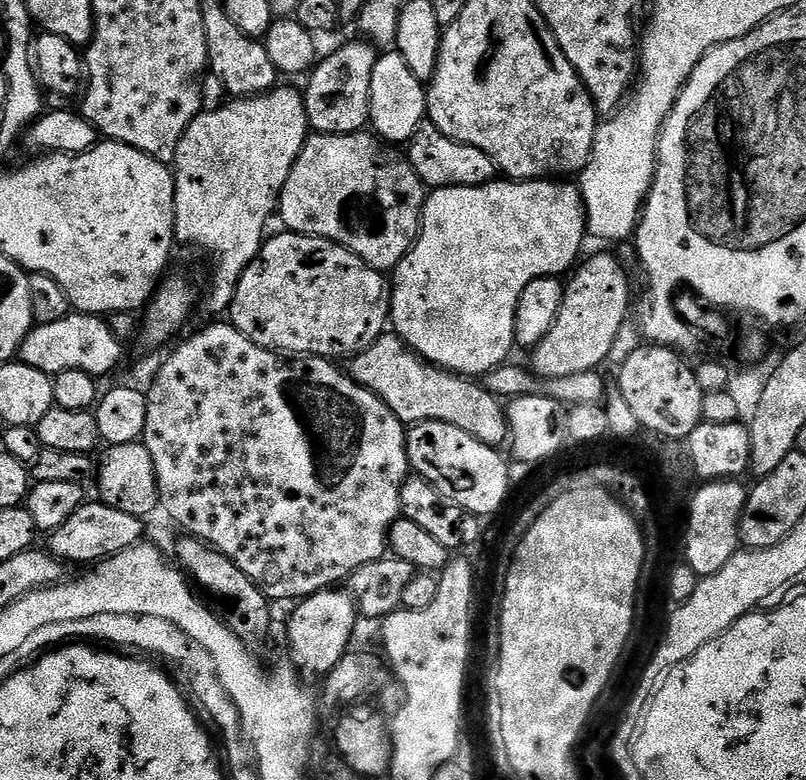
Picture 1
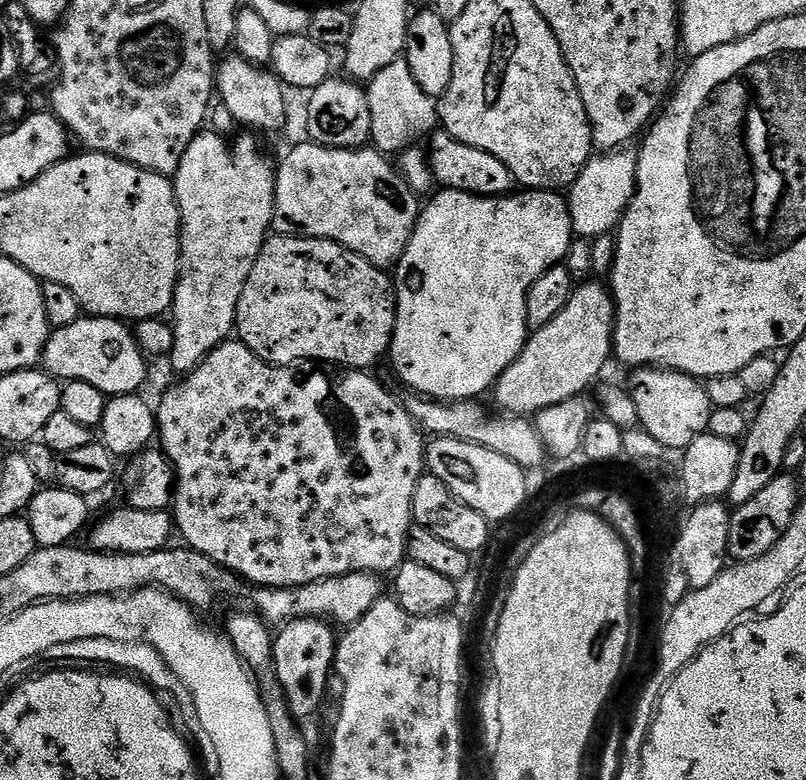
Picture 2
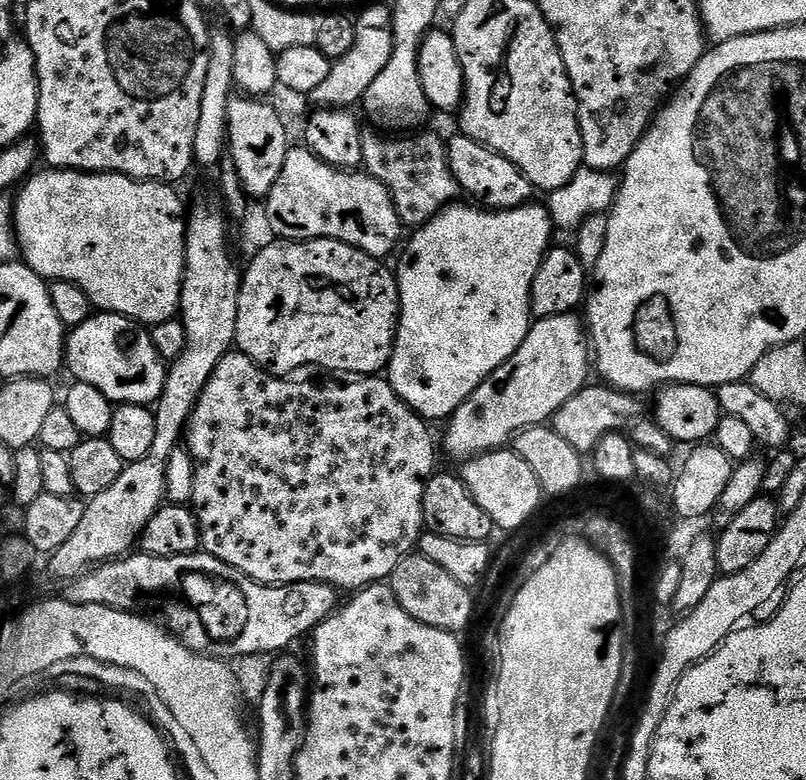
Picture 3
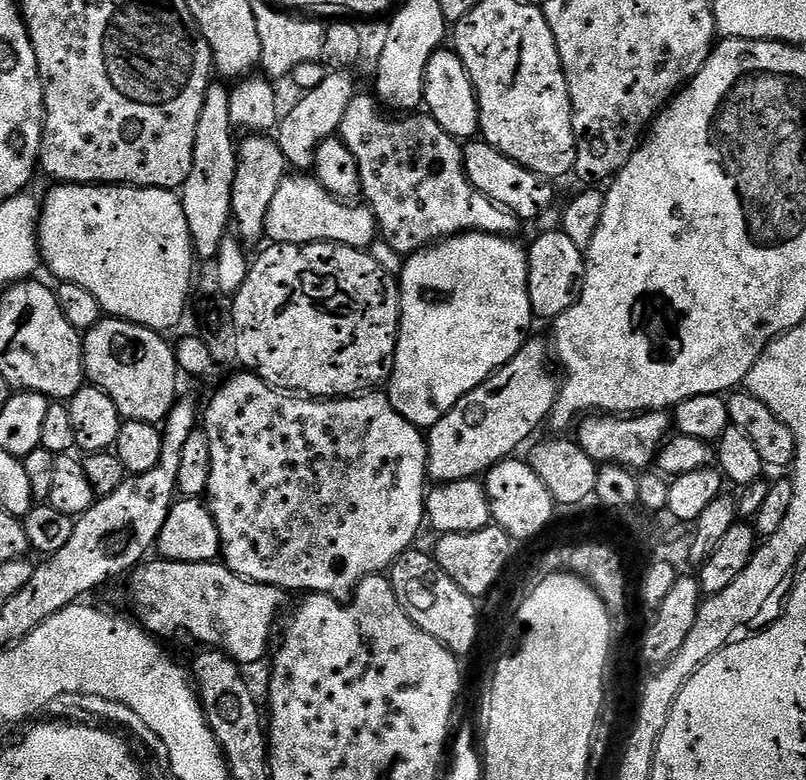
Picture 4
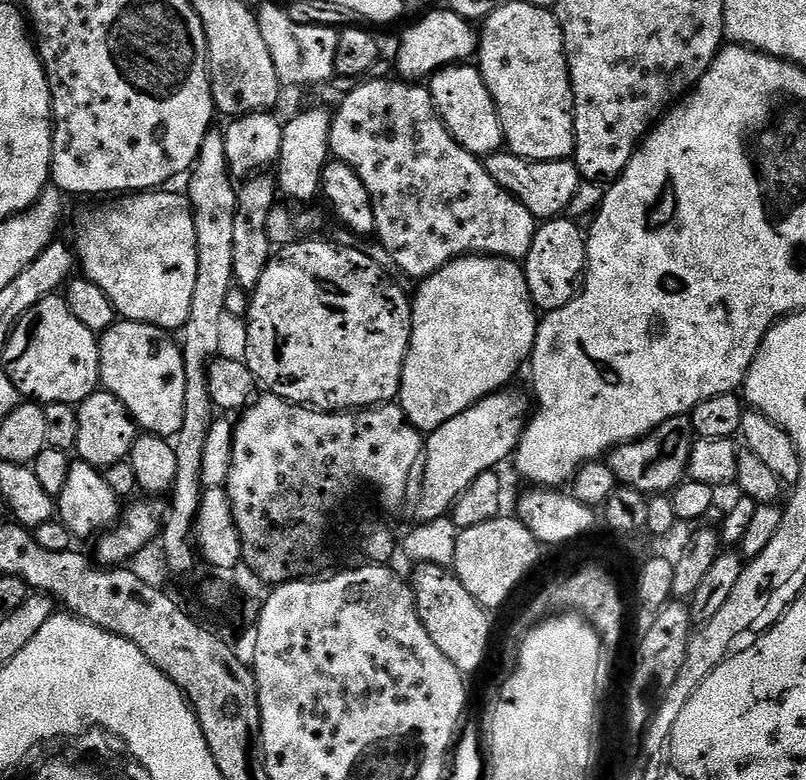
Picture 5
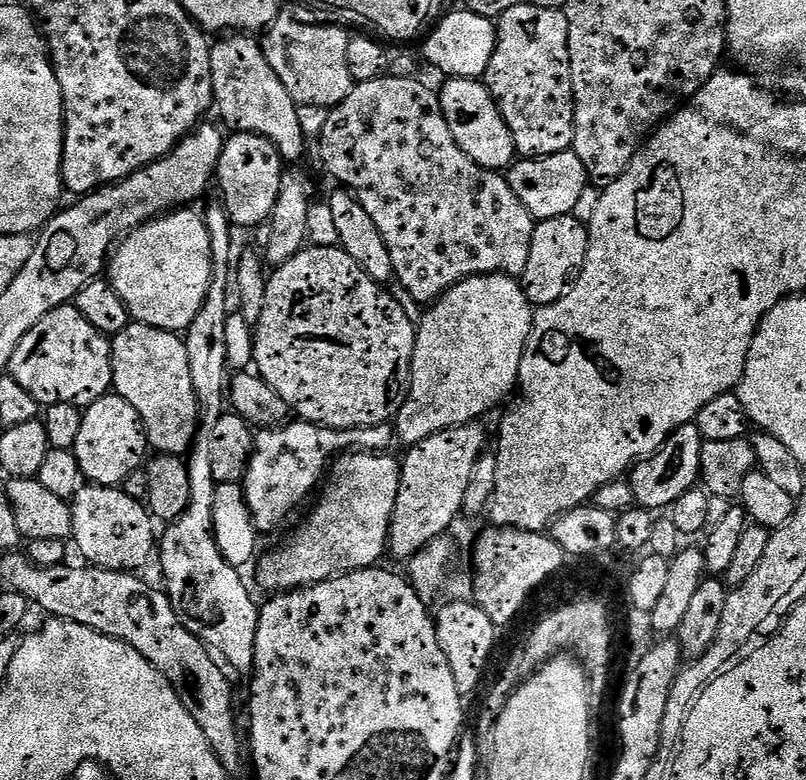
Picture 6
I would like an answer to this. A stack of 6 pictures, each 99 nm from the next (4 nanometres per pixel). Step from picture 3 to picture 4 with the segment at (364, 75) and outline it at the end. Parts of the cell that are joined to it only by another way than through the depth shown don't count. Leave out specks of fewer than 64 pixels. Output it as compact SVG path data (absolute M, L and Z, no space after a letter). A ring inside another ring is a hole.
M348 70L329 71L321 85L305 91L298 106L280 121L274 139L288 166L296 170L311 169L315 165L320 143L333 139L339 133L342 118L346 118L346 106L350 106L352 99L358 95L352 75Z

